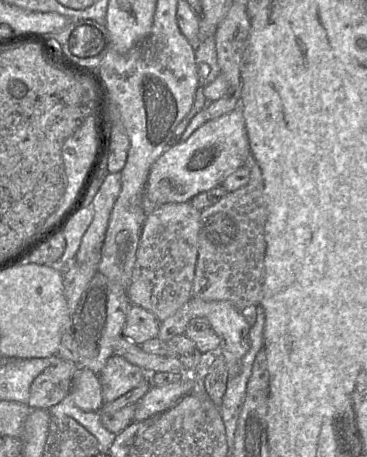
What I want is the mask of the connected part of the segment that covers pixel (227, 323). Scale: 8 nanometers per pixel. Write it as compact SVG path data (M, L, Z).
M191 297L173 316L161 322L157 338L169 341L174 336L184 334L187 325L194 318L206 318L220 339L220 350L225 360L228 378L234 378L240 371L241 361L250 348L250 325L242 312L228 301L204 301Z

